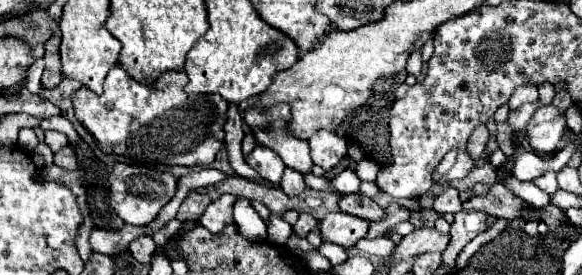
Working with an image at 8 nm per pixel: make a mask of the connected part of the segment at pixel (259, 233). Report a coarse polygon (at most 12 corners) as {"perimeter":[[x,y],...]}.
{"perimeter":[[244,196],[234,202],[234,222],[244,238],[264,240],[264,220]]}

